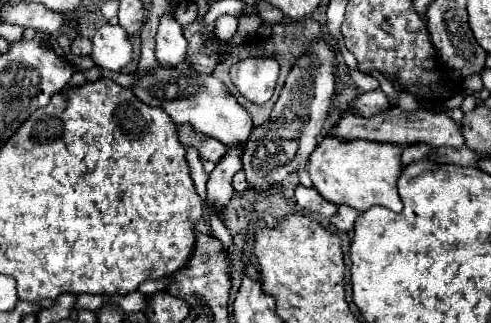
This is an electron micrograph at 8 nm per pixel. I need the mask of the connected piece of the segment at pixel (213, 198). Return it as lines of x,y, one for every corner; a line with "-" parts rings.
245,144
239,146
229,146
229,150
225,152
223,160
217,162
215,170
209,174
209,182
207,182
207,200
209,204
213,204
219,212
223,212
225,204
229,202
229,198
233,196
233,176
241,170
241,154
243,154

